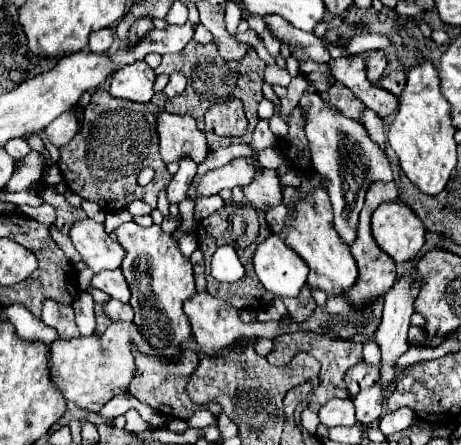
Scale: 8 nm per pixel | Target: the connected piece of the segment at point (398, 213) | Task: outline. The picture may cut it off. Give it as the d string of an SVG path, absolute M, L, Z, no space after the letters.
M381 203L371 217L371 233L375 243L395 261L413 259L425 243L425 227L421 219L403 203Z

